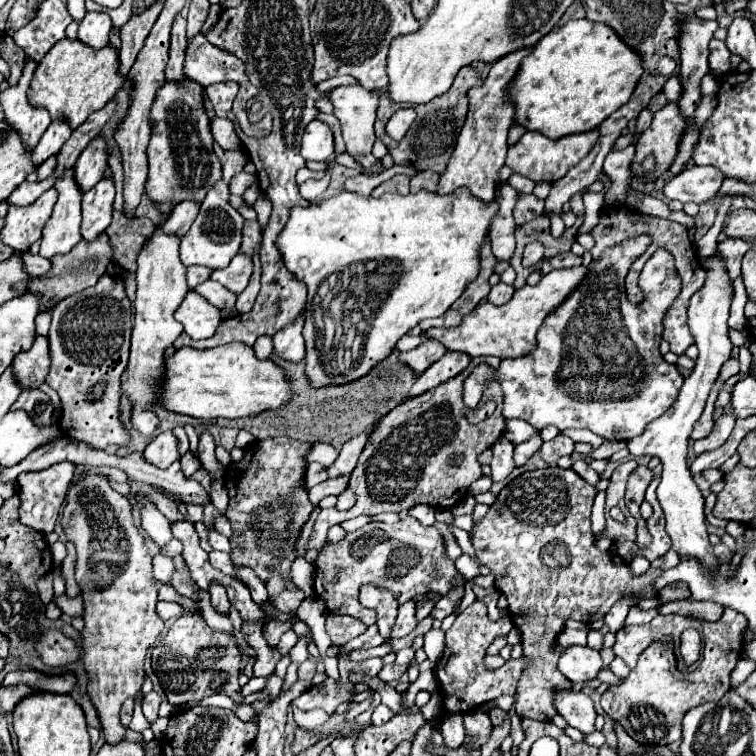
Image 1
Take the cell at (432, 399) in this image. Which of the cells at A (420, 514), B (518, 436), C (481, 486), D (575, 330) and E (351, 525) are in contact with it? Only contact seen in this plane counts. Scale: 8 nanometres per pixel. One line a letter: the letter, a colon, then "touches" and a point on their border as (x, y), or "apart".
A: touches (423, 504)
B: touches (504, 428)
C: touches (472, 482)
D: touches (502, 412)
E: touches (356, 516)

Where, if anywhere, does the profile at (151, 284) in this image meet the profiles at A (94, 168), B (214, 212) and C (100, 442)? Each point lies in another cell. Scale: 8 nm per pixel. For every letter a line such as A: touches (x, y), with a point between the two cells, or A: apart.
A: apart
B: touches (178, 254)
C: touches (129, 348)

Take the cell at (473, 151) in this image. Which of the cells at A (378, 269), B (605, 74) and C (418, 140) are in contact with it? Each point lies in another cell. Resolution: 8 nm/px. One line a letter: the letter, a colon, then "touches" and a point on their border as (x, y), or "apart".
A: touches (468, 193)
B: touches (508, 86)
C: touches (462, 126)

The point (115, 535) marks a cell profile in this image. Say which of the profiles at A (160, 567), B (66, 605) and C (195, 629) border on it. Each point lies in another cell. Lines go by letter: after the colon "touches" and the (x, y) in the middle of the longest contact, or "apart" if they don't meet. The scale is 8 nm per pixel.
A: touches (152, 569)
B: touches (82, 604)
C: touches (157, 641)

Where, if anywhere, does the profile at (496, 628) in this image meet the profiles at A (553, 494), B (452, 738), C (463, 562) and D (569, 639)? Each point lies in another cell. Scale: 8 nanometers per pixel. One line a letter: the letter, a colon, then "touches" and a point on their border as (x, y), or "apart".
A: touches (521, 673)
B: touches (454, 713)
C: apart
D: apart

